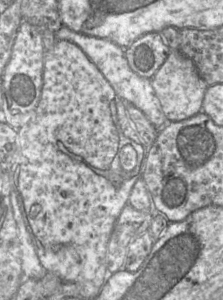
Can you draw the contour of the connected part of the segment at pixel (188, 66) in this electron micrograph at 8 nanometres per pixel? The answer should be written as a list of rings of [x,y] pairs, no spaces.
[[[171,50],[165,62],[151,79],[167,122],[176,122],[193,117],[202,111],[207,84],[201,78],[194,63],[179,50]]]

